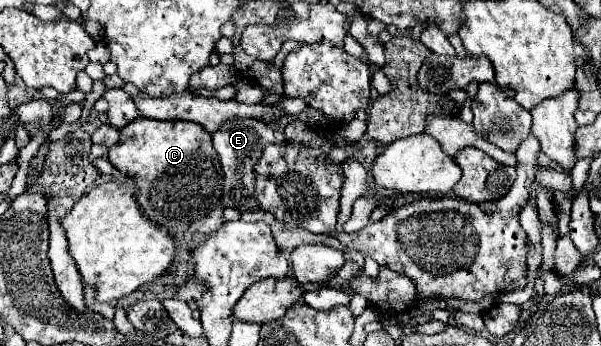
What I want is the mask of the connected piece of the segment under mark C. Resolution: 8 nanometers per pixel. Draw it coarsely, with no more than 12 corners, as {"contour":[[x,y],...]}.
{"contour":[[138,117],[108,161],[172,235],[222,197],[210,133]]}

